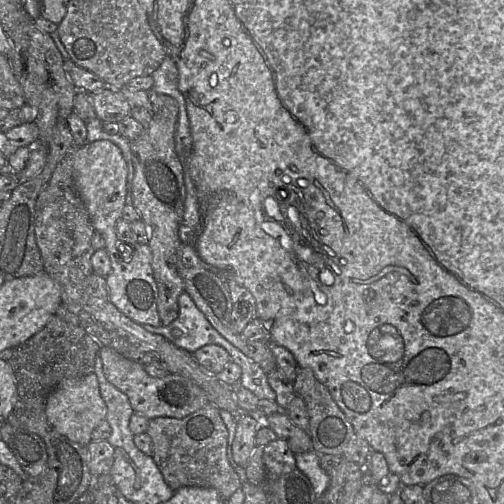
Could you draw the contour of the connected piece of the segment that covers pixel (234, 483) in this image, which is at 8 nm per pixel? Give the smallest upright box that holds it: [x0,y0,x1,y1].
[148,403,242,501]

